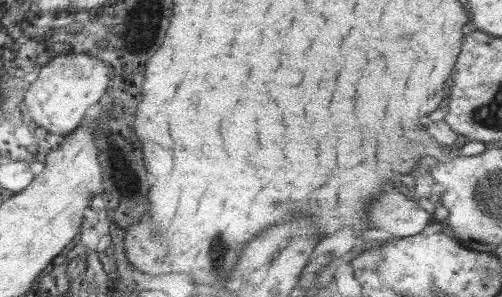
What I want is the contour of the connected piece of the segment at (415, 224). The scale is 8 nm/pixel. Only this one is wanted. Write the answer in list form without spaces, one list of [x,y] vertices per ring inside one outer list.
[[[399,189],[390,194],[382,193],[367,209],[369,229],[389,232],[393,239],[419,234],[432,221],[429,213]]]

